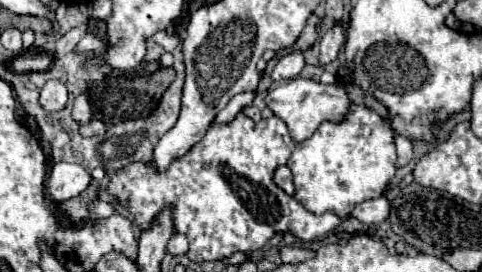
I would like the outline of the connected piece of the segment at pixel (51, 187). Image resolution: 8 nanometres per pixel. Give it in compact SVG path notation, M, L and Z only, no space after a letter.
M56 163L50 171L46 189L52 201L62 203L68 201L80 193L86 191L90 185L92 177L82 165L72 165L72 163Z

